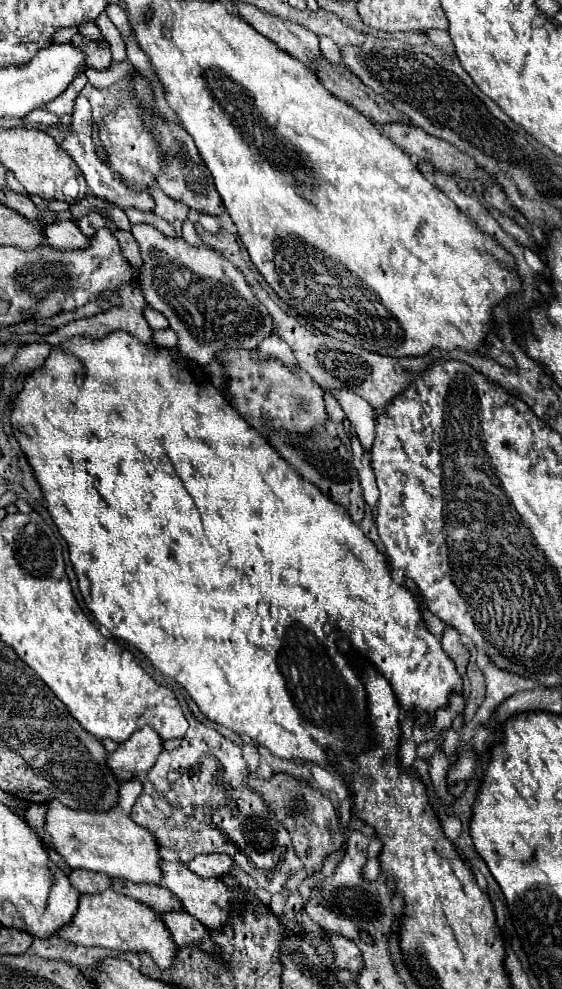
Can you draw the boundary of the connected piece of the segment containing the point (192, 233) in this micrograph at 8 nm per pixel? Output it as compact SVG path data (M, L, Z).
M186 220L182 226L182 238L193 246L202 246L204 243L196 233L194 224Z

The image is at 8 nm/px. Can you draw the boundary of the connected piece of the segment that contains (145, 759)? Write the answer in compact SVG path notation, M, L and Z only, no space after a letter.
M144 726L136 730L126 742L122 742L116 752L108 754L108 766L118 774L120 782L130 780L142 772L146 774L154 766L158 754L164 750L162 742L164 740L152 726Z

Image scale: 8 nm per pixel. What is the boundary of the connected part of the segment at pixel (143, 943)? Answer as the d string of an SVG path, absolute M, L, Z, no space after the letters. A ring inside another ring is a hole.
M104 890L100 894L82 894L76 914L68 924L60 928L60 932L56 932L56 936L74 944L102 946L118 952L148 952L154 958L156 966L162 970L170 968L176 958L176 944L164 928L160 916L152 912L152 908L144 908L144 904L116 894L114 890Z

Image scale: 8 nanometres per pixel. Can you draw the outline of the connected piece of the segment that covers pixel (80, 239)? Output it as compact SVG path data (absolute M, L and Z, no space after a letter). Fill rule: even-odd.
M58 222L44 228L48 244L56 250L80 250L90 244L90 238L80 232L74 222Z

